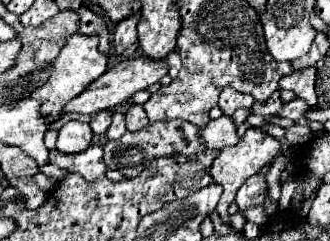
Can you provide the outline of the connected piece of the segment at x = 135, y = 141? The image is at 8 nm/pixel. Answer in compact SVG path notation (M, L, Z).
M169 120L169 122L155 122L149 124L143 130L137 132L125 132L119 140L109 140L103 146L105 152L105 164L109 170L119 170L121 174L125 174L127 178L133 178L139 174L141 168L145 168L147 162L151 162L153 158L159 156L171 156L171 154L197 154L203 152L205 146L201 146L199 138L197 138L199 128L185 122L185 120Z

